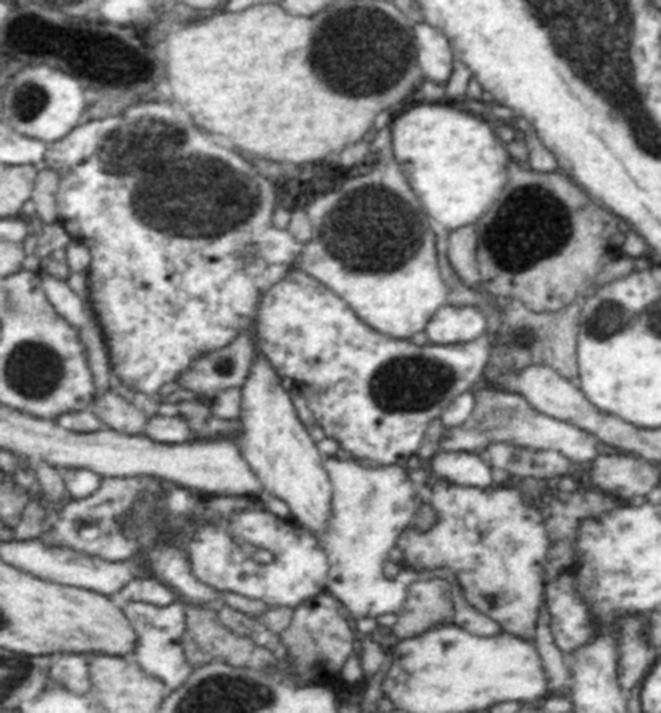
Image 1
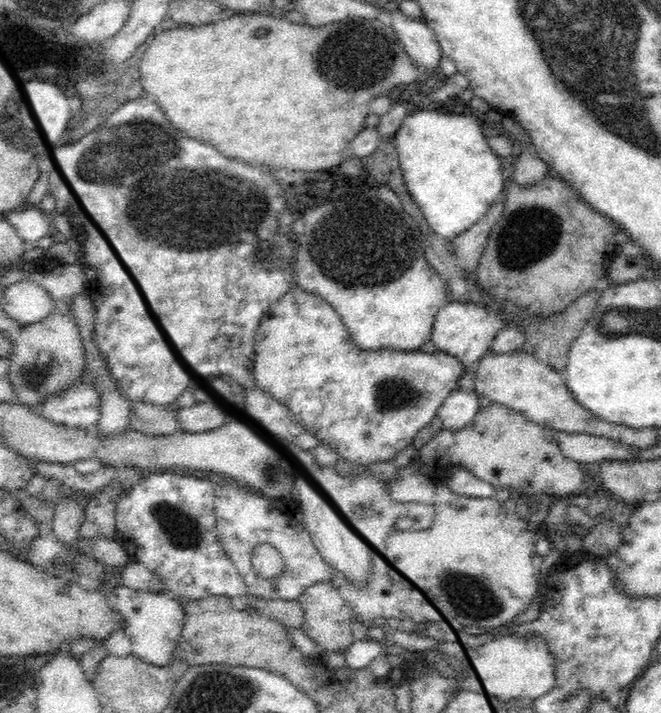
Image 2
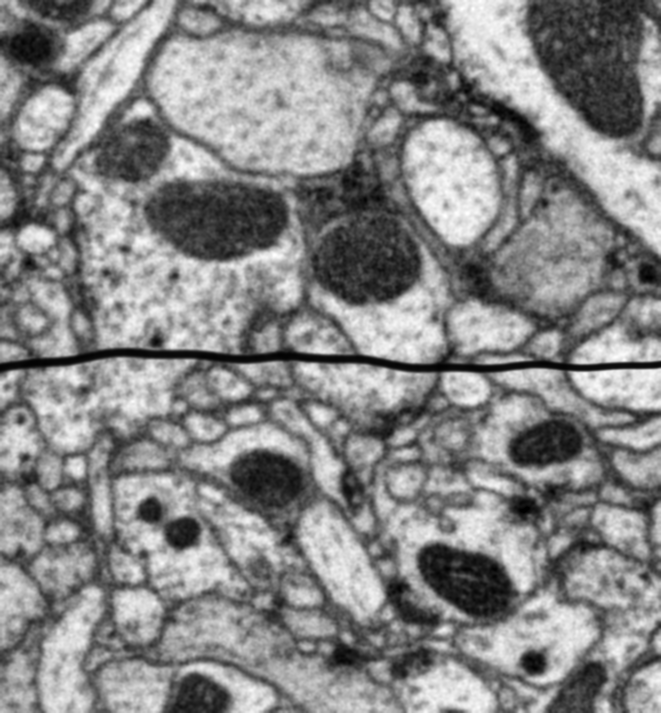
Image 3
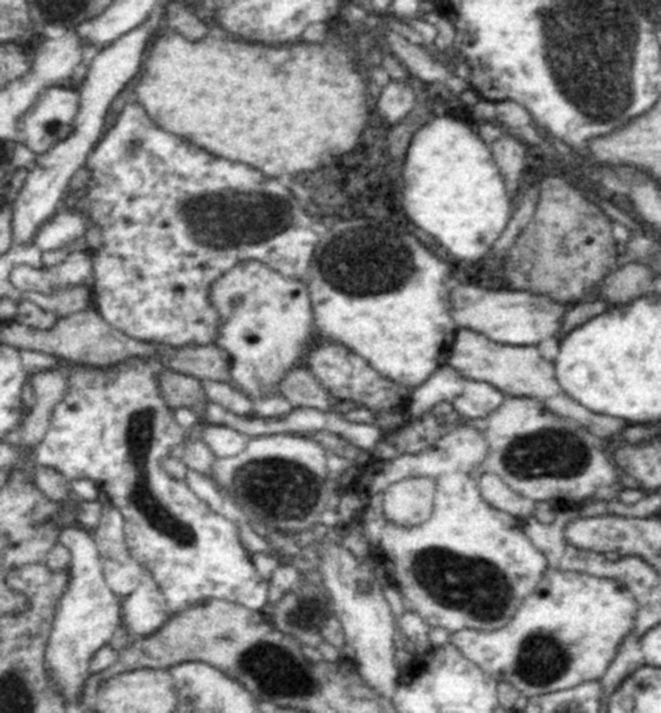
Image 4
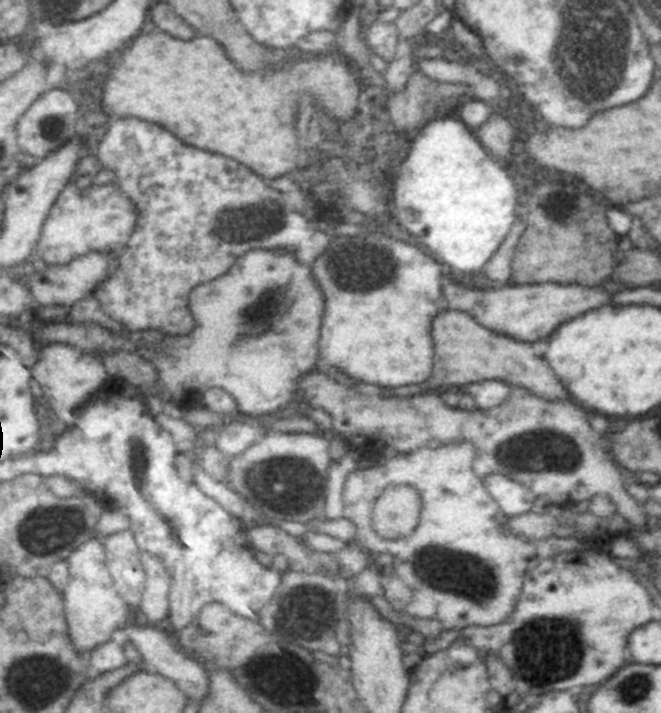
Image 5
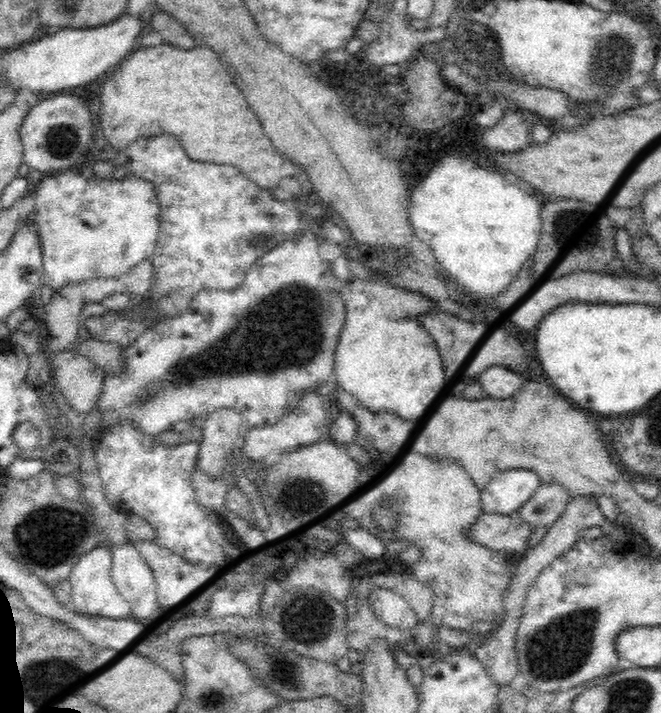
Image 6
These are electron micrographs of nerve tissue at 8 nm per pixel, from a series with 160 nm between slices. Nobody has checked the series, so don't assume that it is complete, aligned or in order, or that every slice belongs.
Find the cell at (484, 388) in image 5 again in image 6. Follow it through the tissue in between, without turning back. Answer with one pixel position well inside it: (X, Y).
(499, 383)

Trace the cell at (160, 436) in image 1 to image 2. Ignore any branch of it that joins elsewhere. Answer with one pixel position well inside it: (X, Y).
(202, 417)

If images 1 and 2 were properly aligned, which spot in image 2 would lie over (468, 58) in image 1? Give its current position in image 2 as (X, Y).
(465, 61)

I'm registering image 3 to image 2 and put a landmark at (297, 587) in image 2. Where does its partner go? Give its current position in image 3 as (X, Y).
(288, 589)

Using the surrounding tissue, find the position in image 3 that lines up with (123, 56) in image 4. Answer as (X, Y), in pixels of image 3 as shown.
(123, 61)

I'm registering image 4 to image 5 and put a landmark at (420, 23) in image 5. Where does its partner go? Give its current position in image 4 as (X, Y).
(424, 28)

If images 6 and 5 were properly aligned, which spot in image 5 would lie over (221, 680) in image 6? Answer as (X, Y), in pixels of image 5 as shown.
(232, 693)

